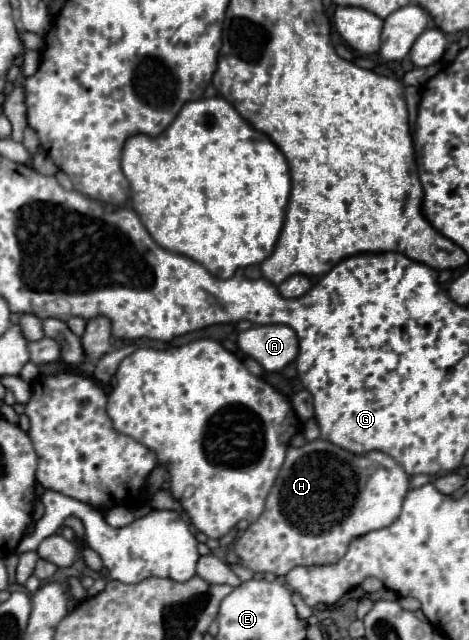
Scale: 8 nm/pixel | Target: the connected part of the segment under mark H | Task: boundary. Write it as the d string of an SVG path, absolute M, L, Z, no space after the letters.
M316 439L302 447L290 447L286 461L278 473L278 479L266 499L264 513L244 531L234 543L234 551L240 557L240 565L254 573L286 575L298 565L326 565L338 561L350 541L368 531L392 525L402 509L402 501L410 487L410 475L382 451L370 451L366 455L354 455L334 443Z

